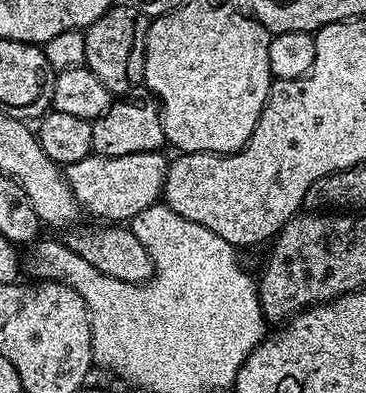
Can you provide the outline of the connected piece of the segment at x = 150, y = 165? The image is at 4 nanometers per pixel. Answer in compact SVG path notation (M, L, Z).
M136 152L132 156L100 156L91 153L84 160L65 167L66 183L72 188L79 207L106 224L126 224L144 208L163 197L168 158L162 152Z

